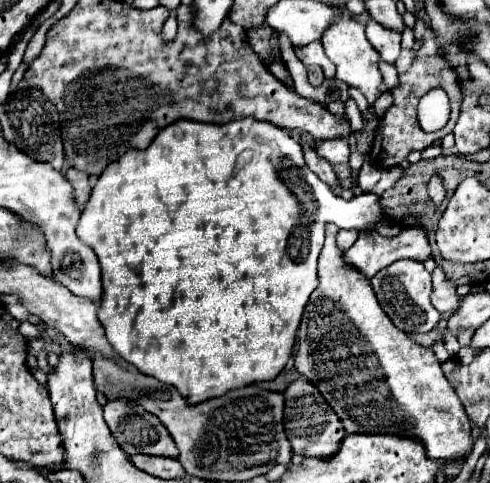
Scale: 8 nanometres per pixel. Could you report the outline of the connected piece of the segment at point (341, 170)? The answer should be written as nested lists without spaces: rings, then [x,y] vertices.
[[[340,164],[340,166],[334,166],[334,172],[338,176],[338,182],[344,190],[350,190],[352,188],[352,170],[348,164]]]

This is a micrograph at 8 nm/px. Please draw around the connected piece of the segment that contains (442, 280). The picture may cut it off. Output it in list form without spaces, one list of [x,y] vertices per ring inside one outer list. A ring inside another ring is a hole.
[[[434,268],[432,272],[432,306],[442,314],[454,314],[460,308],[460,296],[456,294],[456,284],[446,278],[442,268]]]

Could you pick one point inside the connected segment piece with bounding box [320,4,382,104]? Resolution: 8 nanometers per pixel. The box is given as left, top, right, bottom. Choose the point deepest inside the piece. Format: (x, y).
(344, 41)

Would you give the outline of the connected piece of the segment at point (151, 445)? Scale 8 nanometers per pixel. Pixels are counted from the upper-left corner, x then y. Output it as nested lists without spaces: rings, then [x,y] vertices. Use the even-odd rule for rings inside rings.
[[[114,400],[108,402],[104,406],[104,420],[112,432],[112,436],[116,438],[118,446],[128,454],[150,454],[150,456],[164,456],[164,458],[178,458],[178,448],[170,436],[170,432],[166,430],[166,426],[162,426],[162,422],[154,416],[148,414],[146,410],[142,410],[142,406],[132,404],[128,400]]]

